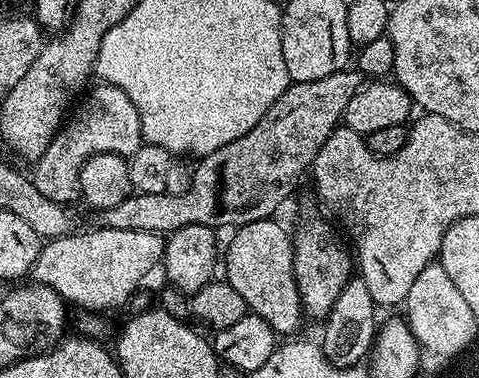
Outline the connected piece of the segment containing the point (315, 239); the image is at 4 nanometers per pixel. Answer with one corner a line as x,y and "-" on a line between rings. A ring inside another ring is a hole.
310,217
303,221
293,234
295,251
295,282
305,314
318,320
327,318
329,311
342,289
351,280
354,273
354,259
351,252
342,247
339,239
330,233
318,219

